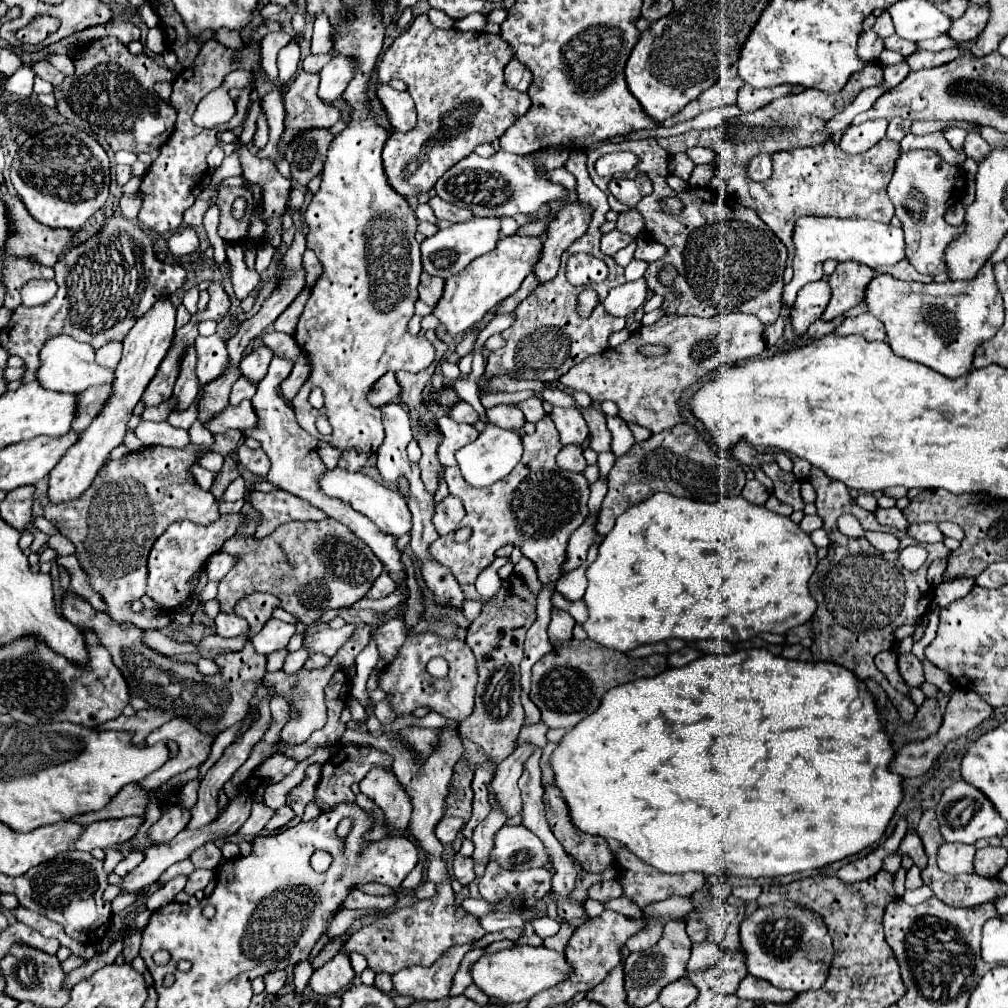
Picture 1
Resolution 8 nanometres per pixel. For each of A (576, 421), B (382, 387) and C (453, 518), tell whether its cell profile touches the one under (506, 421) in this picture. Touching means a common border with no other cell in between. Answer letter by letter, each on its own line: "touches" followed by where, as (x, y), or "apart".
A: apart
B: apart
C: apart

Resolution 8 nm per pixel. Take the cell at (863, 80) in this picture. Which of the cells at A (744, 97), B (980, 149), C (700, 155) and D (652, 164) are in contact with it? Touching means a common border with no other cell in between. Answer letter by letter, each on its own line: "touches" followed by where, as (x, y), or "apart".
A: touches (766, 104)
B: apart
C: touches (702, 147)
D: touches (663, 148)

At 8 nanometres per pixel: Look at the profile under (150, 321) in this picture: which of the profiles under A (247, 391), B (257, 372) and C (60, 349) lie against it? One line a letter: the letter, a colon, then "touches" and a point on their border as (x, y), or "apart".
A: apart
B: apart
C: touches (114, 376)

